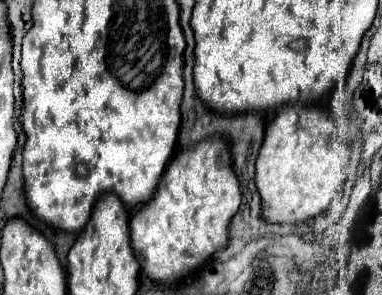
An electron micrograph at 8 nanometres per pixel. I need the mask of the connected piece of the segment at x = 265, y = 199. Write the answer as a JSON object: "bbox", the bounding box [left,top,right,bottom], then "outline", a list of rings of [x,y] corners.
{"bbox":[255,104,349,222],"outline":[[[289,104],[283,106],[277,116],[271,120],[271,124],[265,130],[265,140],[257,156],[257,174],[255,184],[261,196],[261,216],[265,220],[273,222],[305,222],[311,220],[331,206],[337,190],[341,188],[347,172],[345,164],[349,164],[349,152],[343,146],[341,136],[341,124],[335,122],[331,112],[317,108],[317,106],[301,106],[301,104]]]}

